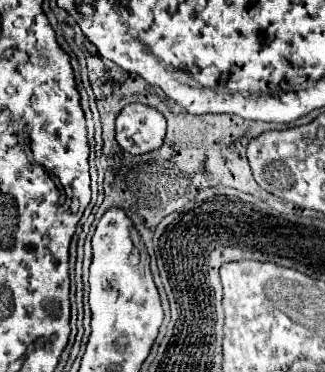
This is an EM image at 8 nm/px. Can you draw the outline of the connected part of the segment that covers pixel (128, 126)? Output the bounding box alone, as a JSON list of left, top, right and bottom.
[116,104,164,154]

